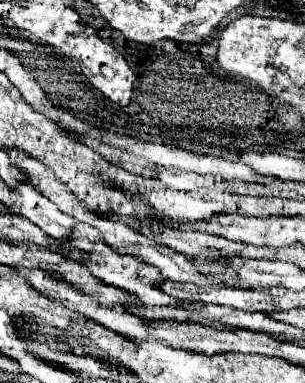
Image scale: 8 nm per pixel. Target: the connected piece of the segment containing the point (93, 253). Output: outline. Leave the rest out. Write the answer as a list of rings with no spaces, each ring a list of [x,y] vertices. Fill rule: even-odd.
[[[74,221],[74,233],[70,237],[70,245],[72,249],[80,249],[84,251],[84,257],[82,257],[82,263],[88,267],[88,271],[104,285],[112,285],[112,287],[118,287],[118,289],[124,289],[132,295],[138,297],[140,303],[144,305],[172,305],[172,307],[178,307],[178,305],[186,305],[186,301],[178,301],[170,295],[166,295],[158,285],[162,283],[160,279],[160,271],[156,267],[150,267],[146,263],[140,263],[138,259],[134,259],[132,255],[120,255],[116,253],[112,247],[108,247],[104,241],[100,239],[92,239],[92,233],[96,233],[94,227],[90,227],[88,223],[82,223],[82,221]]]

